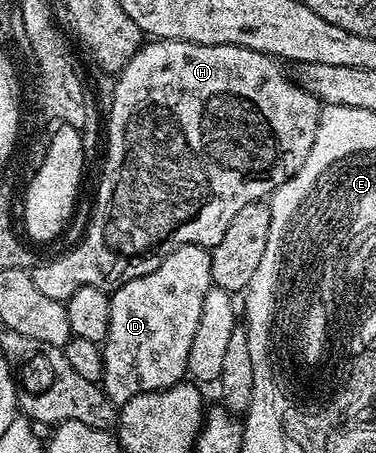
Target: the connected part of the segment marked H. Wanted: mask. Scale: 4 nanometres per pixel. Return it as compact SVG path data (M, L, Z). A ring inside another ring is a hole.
M151 40L143 44L121 72L117 74L118 82L114 85L114 102L110 105L110 122L106 125L106 162L102 165L102 182L98 185L98 198L94 201L94 214L86 225L86 234L75 249L46 261L43 265L35 264L32 276L36 287L40 287L40 295L48 295L48 299L66 302L80 287L96 287L113 291L132 279L140 279L140 275L148 275L148 271L156 271L160 263L173 249L185 245L201 245L212 247L224 239L224 231L228 231L228 223L248 203L269 198L275 189L292 179L300 167L308 159L312 151L312 143L316 139L318 121L322 118L323 106L317 97L313 97L307 89L302 88L297 80L282 74L277 60L268 53L261 53L239 45L197 45L191 41Z

